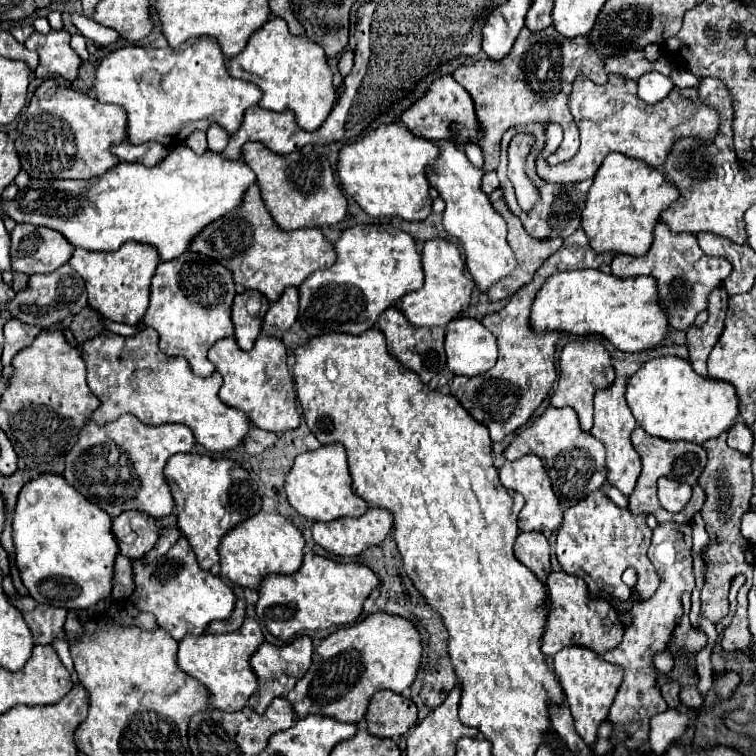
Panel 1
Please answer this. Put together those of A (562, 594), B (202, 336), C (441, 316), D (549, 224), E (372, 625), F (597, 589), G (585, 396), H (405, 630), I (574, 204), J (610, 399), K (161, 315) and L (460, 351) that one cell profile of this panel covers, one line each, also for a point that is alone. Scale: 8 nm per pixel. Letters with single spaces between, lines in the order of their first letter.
A
B K
C
D I
E H
F
G
J
L

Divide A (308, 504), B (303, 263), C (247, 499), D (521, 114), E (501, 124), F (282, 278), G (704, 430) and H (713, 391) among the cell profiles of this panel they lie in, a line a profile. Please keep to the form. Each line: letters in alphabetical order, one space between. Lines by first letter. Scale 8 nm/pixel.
A
B F
C
D E
G H

